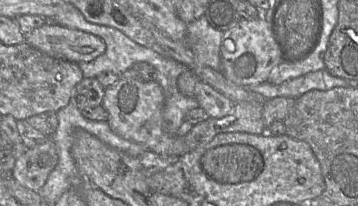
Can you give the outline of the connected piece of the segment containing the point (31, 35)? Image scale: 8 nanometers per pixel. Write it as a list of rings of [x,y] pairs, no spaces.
[[[47,19],[47,23],[24,35],[25,42],[44,54],[70,62],[89,62],[103,54],[106,44],[99,36],[82,30],[67,28]]]

